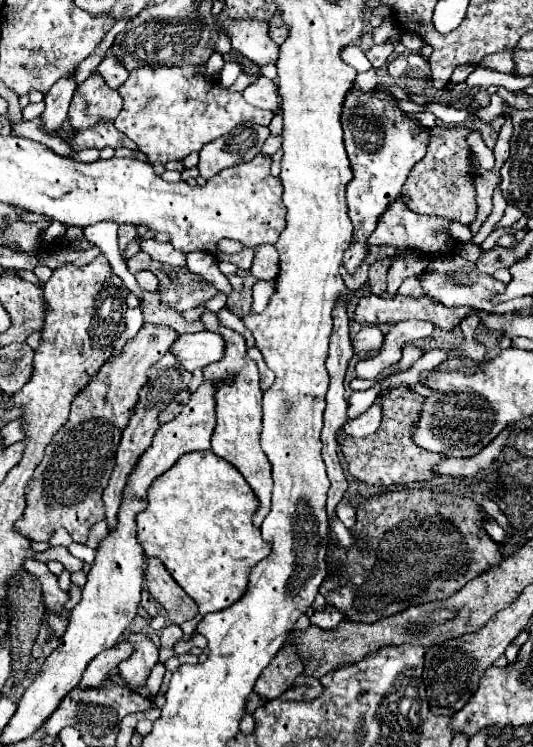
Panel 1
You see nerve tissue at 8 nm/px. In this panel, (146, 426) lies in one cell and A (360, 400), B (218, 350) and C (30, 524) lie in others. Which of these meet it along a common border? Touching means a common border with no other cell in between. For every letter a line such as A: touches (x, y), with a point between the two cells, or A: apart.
A: apart
B: touches (179, 361)
C: touches (124, 428)

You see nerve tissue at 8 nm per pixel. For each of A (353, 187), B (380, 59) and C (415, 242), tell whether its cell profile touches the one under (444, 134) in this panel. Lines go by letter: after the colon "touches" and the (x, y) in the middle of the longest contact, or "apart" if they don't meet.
A: touches (416, 162)
B: apart
C: touches (423, 214)

